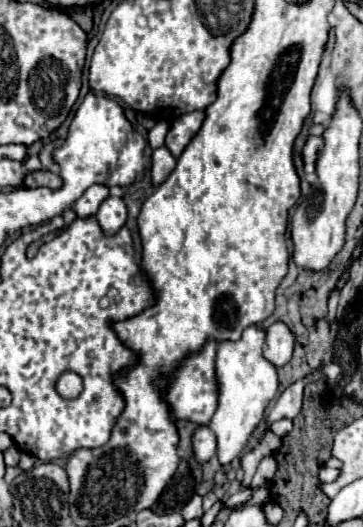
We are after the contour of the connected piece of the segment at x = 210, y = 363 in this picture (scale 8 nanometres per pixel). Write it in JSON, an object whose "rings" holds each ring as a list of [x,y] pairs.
{"rings":[[[208,341],[200,353],[184,359],[184,363],[176,369],[174,381],[166,389],[166,401],[176,419],[188,419],[200,425],[208,425],[210,417],[216,413],[218,409],[218,381],[214,373],[216,347],[218,347],[216,341]]]}

